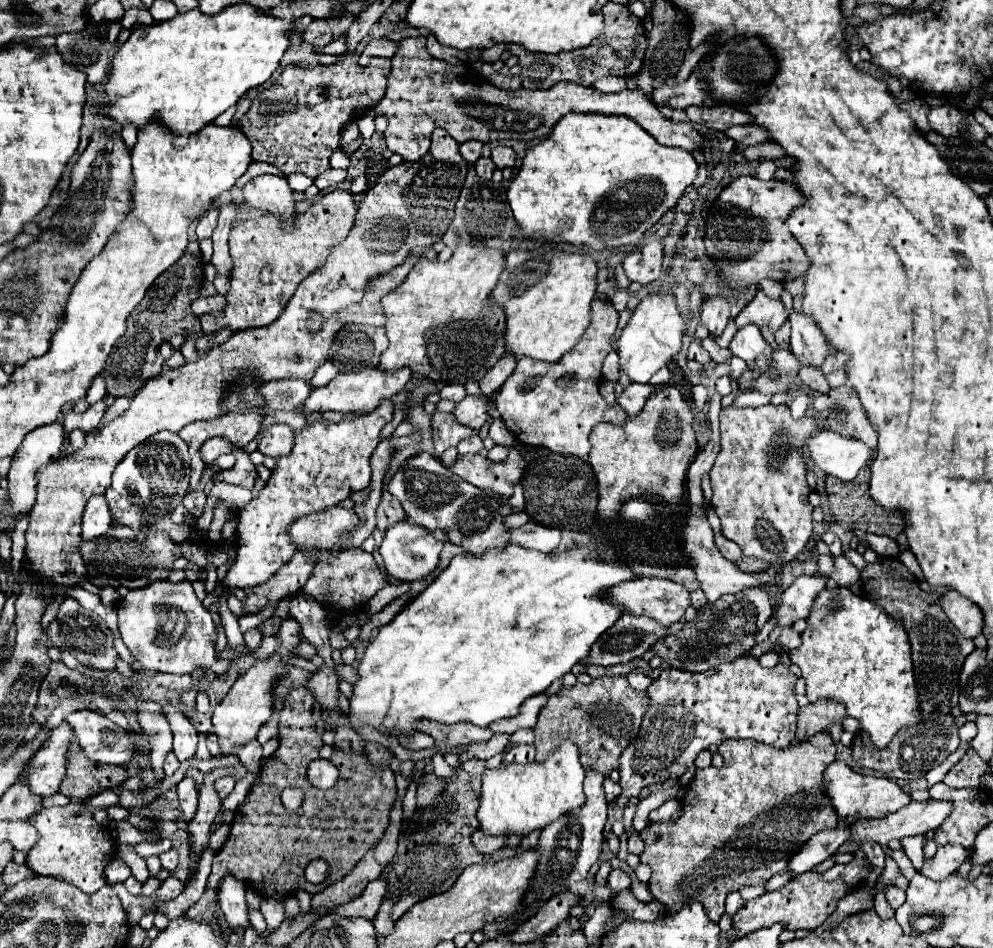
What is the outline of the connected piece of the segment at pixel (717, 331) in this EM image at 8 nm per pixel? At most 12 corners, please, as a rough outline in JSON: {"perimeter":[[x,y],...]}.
{"perimeter":[[712,296],[702,304],[702,324],[720,336],[730,320],[730,302]]}

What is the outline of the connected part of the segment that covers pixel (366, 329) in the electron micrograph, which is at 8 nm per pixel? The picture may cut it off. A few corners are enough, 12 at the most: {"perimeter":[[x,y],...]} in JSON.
{"perimeter":[[342,326],[330,348],[340,372],[378,366],[384,328]]}

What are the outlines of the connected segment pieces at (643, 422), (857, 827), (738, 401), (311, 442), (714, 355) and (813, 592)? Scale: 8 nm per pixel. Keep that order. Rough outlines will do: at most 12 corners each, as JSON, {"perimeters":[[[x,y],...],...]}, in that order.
{"perimeters":[[[660,386],[626,424],[598,424],[598,512],[676,504],[698,454],[692,412]],[[944,800],[910,802],[882,820],[858,820],[852,840],[888,844],[934,832]],[[758,391],[739,393],[733,406],[758,407],[770,403],[772,396]],[[394,402],[294,434],[236,512],[224,586],[264,584],[286,528],[370,484]],[[710,338],[702,340],[714,362],[728,362],[732,352],[720,348]],[[820,574],[798,576],[784,592],[778,626],[810,614],[826,590]]]}

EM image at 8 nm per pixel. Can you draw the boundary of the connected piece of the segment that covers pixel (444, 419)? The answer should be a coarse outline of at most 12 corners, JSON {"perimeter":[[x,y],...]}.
{"perimeter":[[432,414],[436,454],[474,432],[454,414]]}

